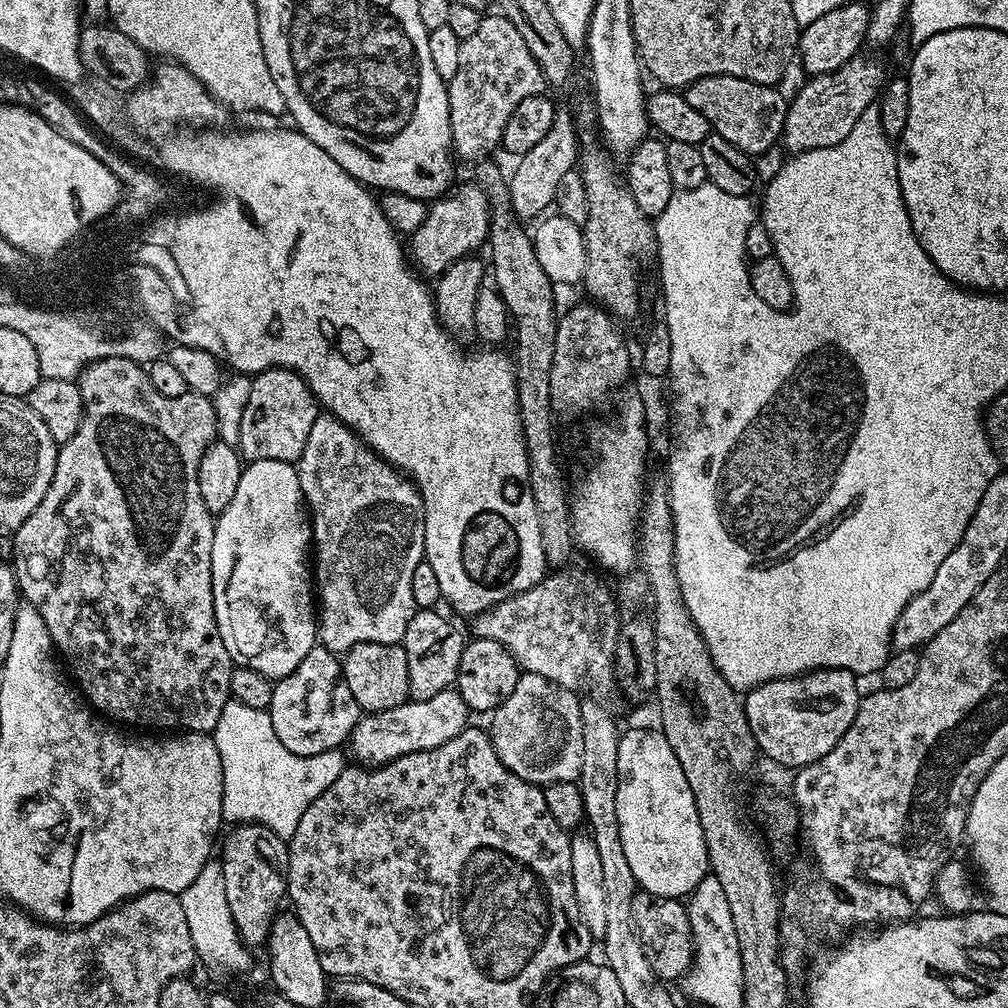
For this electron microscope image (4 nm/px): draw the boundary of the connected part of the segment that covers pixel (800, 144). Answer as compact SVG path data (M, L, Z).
M857 54L838 70L805 81L797 90L796 97L788 100L782 144L792 154L842 142L842 138L846 138L846 134L854 130L854 122L862 118L862 110L877 103L886 84L886 75L884 76L884 68L878 61L867 60L864 54Z

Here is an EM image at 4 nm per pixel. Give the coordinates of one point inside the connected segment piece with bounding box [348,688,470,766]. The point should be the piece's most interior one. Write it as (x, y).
(378, 738)

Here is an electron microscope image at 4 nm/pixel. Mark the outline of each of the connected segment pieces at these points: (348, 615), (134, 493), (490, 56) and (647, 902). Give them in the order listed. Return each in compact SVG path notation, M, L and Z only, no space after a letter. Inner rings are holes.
M320 414L316 421L308 424L308 437L304 449L298 453L298 471L300 473L300 489L307 507L310 509L312 539L314 541L314 588L318 593L318 640L330 651L343 654L362 642L386 642L399 644L406 634L406 626L416 613L414 593L410 591L410 582L414 578L414 570L424 560L424 503L420 497L420 489L399 468L393 468L377 452L373 452L352 429L346 427L337 416Z
M117 356L102 358L88 365L80 373L78 383L84 407L78 430L74 430L74 438L70 438L70 442L59 445L51 486L30 518L26 518L26 522L22 522L22 526L11 537L19 595L34 605L38 614L42 614L42 622L46 622L53 649L62 660L64 655L65 662L76 675L75 683L79 691L97 713L121 725L141 724L144 730L168 728L164 730L210 734L218 726L218 718L222 718L222 706L226 706L230 699L230 674L234 667L220 637L214 614L212 547L216 525L213 513L209 512L206 502L202 502L202 490L198 490L198 462L217 439L214 406L209 397L197 392L189 391L178 398L158 394L158 390L154 390L154 382L150 382L147 371L141 365Z
M493 14L485 15L480 21L478 30L470 38L460 41L458 70L454 78L446 81L448 85L448 105L450 106L450 130L452 131L452 150L457 157L471 162L479 162L485 159L503 138L503 131L510 120L511 114L526 98L538 95L545 91L546 81L544 72L534 62L534 54L526 46L522 34L514 22L510 22L504 16Z
M643 890L637 891L632 904L633 925L636 927L642 950L657 978L663 982L679 981L692 966L694 949L692 927L687 907L679 899L658 897Z

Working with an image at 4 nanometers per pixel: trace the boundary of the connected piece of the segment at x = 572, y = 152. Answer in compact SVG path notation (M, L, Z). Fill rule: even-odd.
M556 110L553 114L553 125L546 136L539 139L528 153L519 157L515 161L516 169L512 174L510 172L507 186L513 211L535 212L538 218L543 217L553 207L558 182L562 182L564 175L577 167L579 150L580 141L573 113Z

